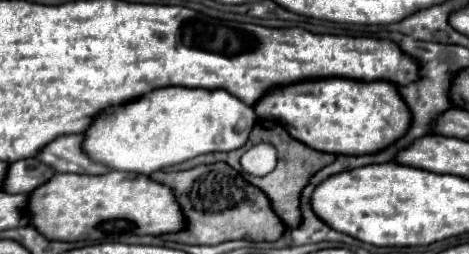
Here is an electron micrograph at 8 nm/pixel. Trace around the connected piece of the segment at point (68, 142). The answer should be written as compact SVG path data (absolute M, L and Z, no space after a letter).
M62 135L46 145L36 159L44 161L58 173L78 173L78 175L102 175L108 173L106 167L90 161L80 149L82 135Z

